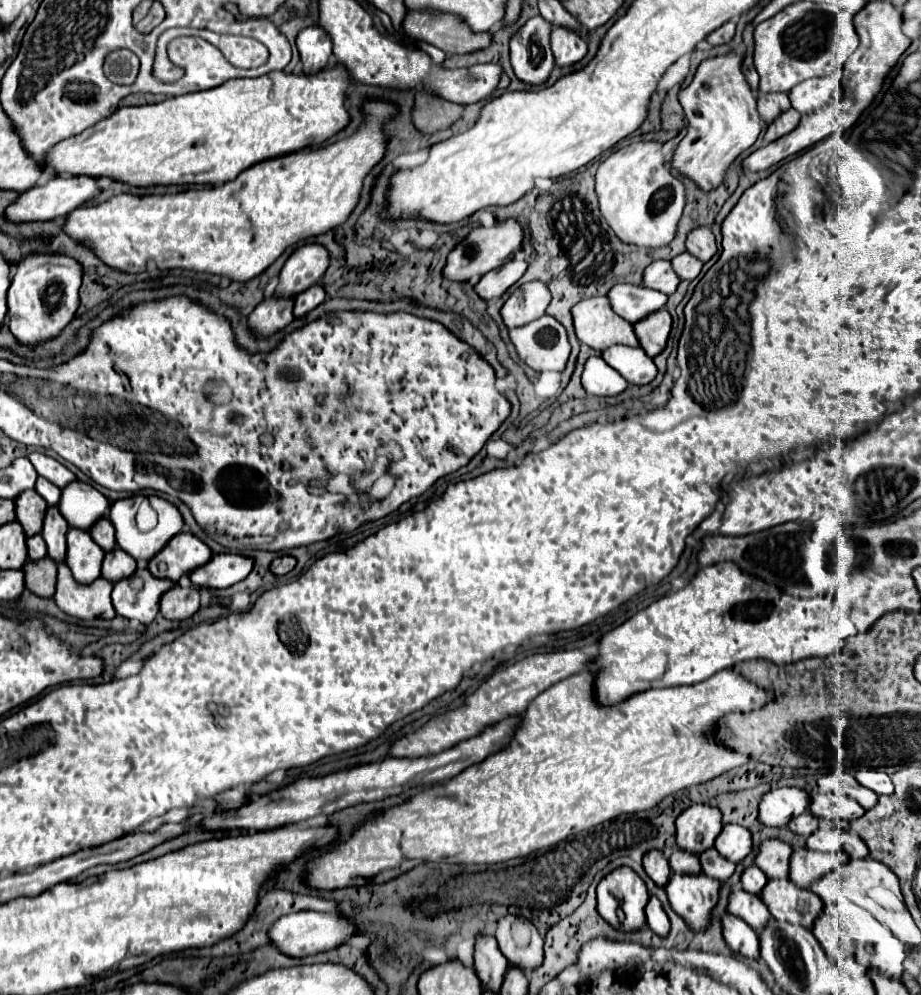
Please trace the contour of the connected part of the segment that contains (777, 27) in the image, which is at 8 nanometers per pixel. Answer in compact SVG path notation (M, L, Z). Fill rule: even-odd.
M797 1L787 5L771 19L755 27L755 69L759 73L759 91L791 91L797 83L809 77L829 75L843 69L847 57L859 47L859 37L851 15L843 15L833 3ZM813 27L827 27L823 29Z

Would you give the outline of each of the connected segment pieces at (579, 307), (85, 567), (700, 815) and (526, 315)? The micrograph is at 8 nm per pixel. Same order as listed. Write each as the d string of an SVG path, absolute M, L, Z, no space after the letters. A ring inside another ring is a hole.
M607 297L583 299L573 307L575 333L581 343L605 351L611 345L639 347L633 325L613 313Z
M69 529L67 533L67 559L65 565L71 569L79 583L93 583L101 577L101 563L105 551L95 545L93 537L81 529Z
M691 805L679 815L675 825L677 847L695 855L711 849L717 835L723 831L721 811L711 805Z
M531 281L513 291L501 309L503 321L509 329L527 325L537 317L543 317L551 303L551 291L543 281Z

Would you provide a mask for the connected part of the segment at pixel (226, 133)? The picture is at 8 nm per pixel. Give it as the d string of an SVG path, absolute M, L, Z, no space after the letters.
M335 65L335 67L327 67L321 73L315 75L287 75L283 71L273 71L261 77L253 77L253 79L229 79L219 87L207 89L207 91L197 91L197 93L185 93L185 95L177 95L171 97L167 101L155 103L155 105L139 105L139 107L121 107L117 109L113 115L109 115L107 119L99 121L97 125L93 125L91 129L85 129L83 133L69 137L61 143L57 143L49 155L45 157L45 165L53 167L57 173L71 173L71 175L91 175L91 177L111 177L115 181L123 181L135 187L147 187L147 185L177 185L177 183L209 183L209 185L219 185L225 181L235 179L241 171L245 171L247 167L263 161L263 159L271 159L271 157L279 157L279 155L287 155L291 151L299 151L303 147L309 145L321 145L323 141L327 141L331 135L335 135L339 129L343 129L349 123L349 113L345 109L345 93L349 89L349 75L343 67Z

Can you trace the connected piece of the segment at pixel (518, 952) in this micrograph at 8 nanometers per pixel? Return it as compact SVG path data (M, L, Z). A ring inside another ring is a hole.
M513 915L503 917L499 921L499 925L497 925L495 937L497 937L501 953L507 957L511 967L519 967L525 975L531 975L535 969L539 969L543 965L543 937L537 933L535 925L529 923L527 919L513 917ZM517 923L529 925L531 937L529 937L527 945L517 945L517 941L515 941L513 927Z

